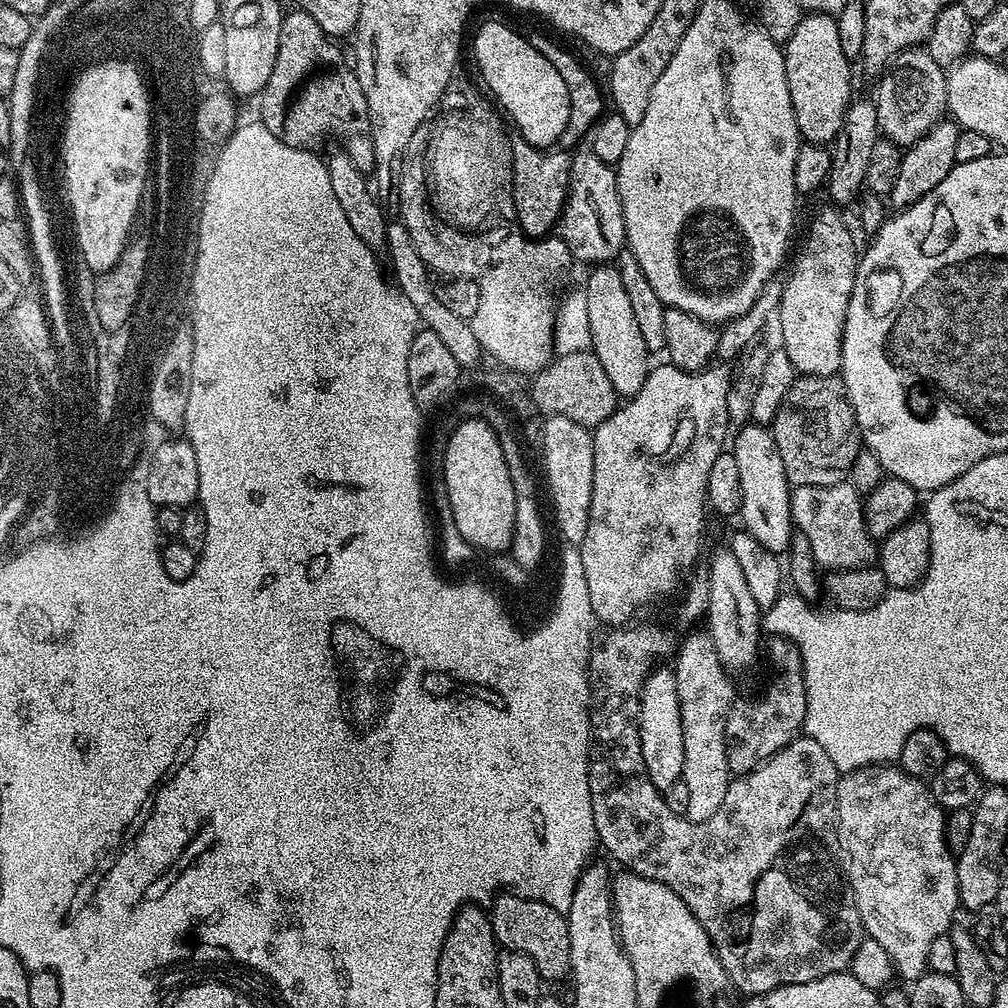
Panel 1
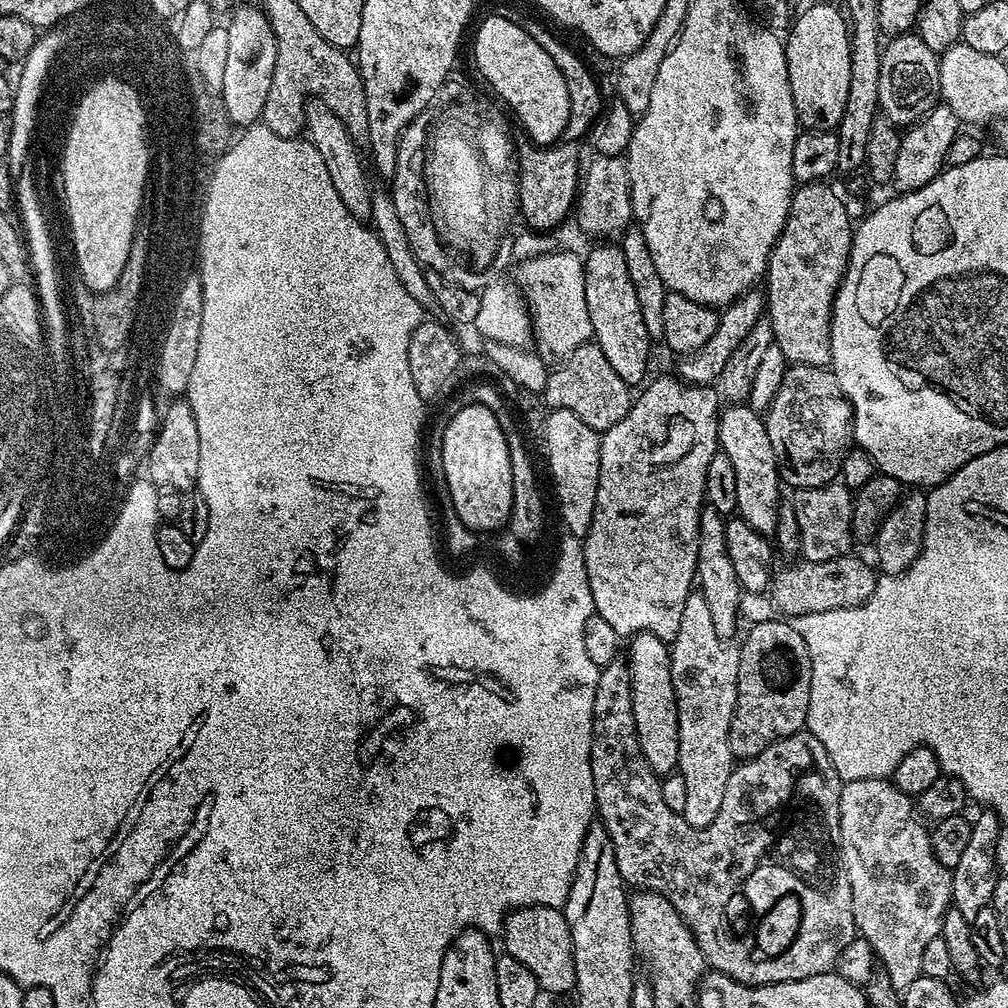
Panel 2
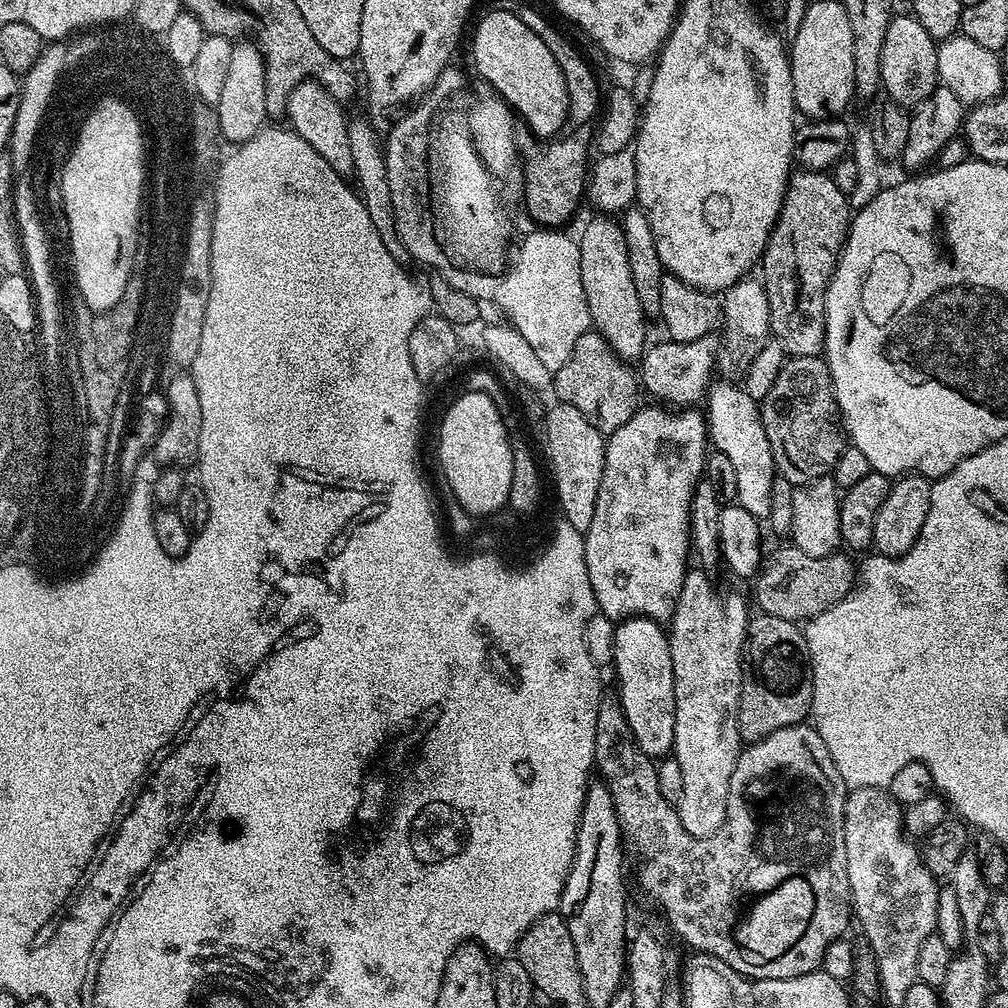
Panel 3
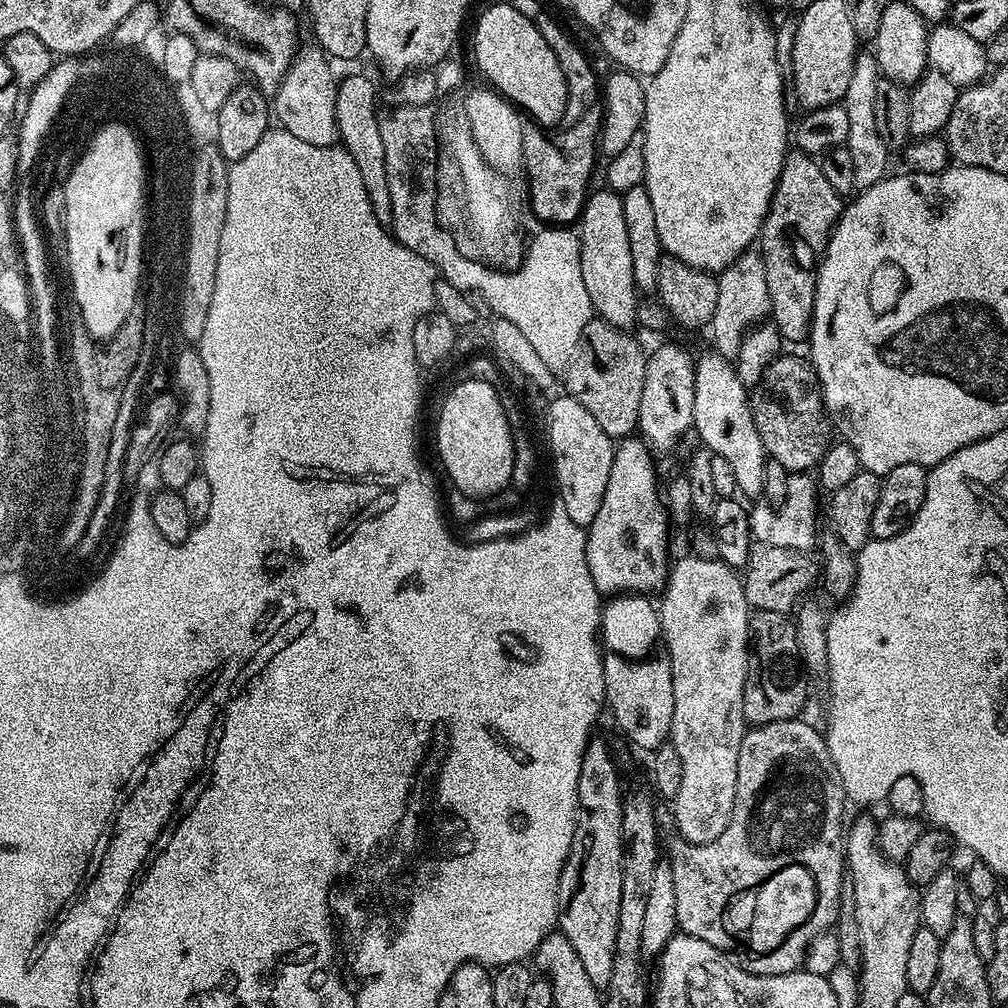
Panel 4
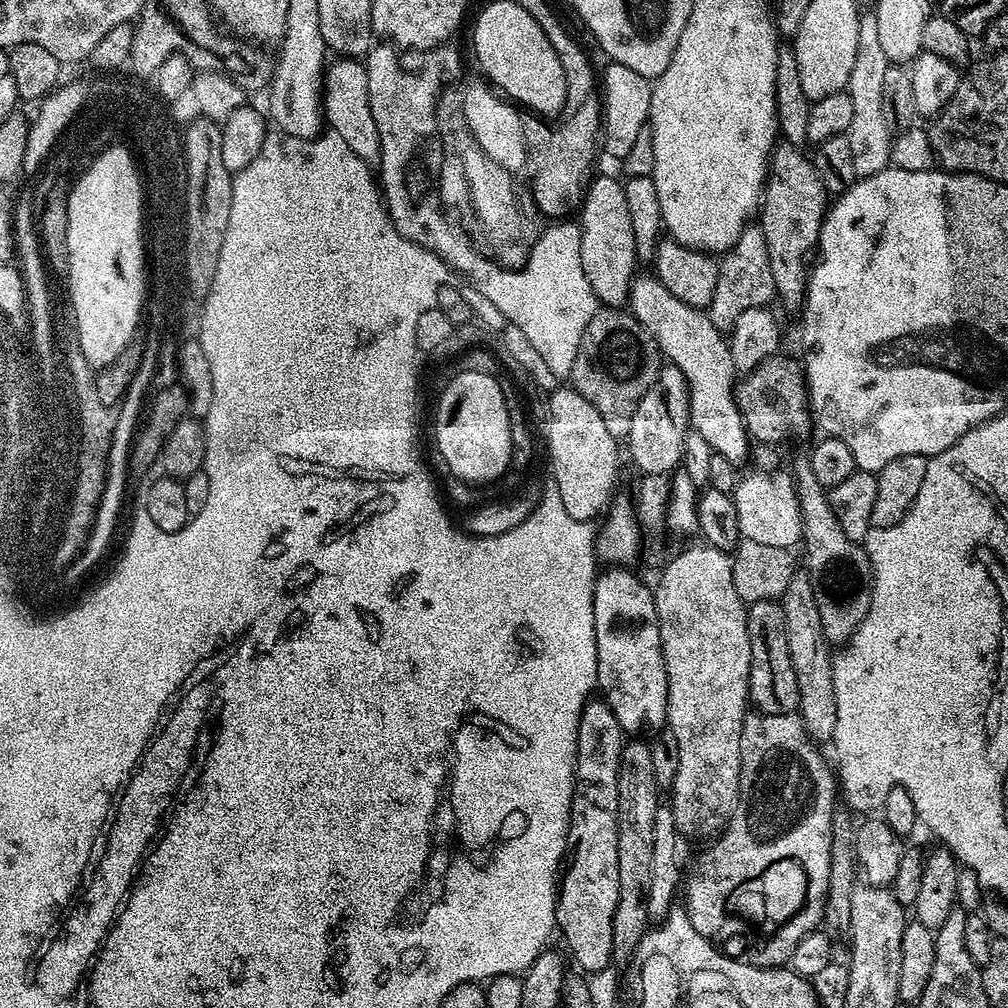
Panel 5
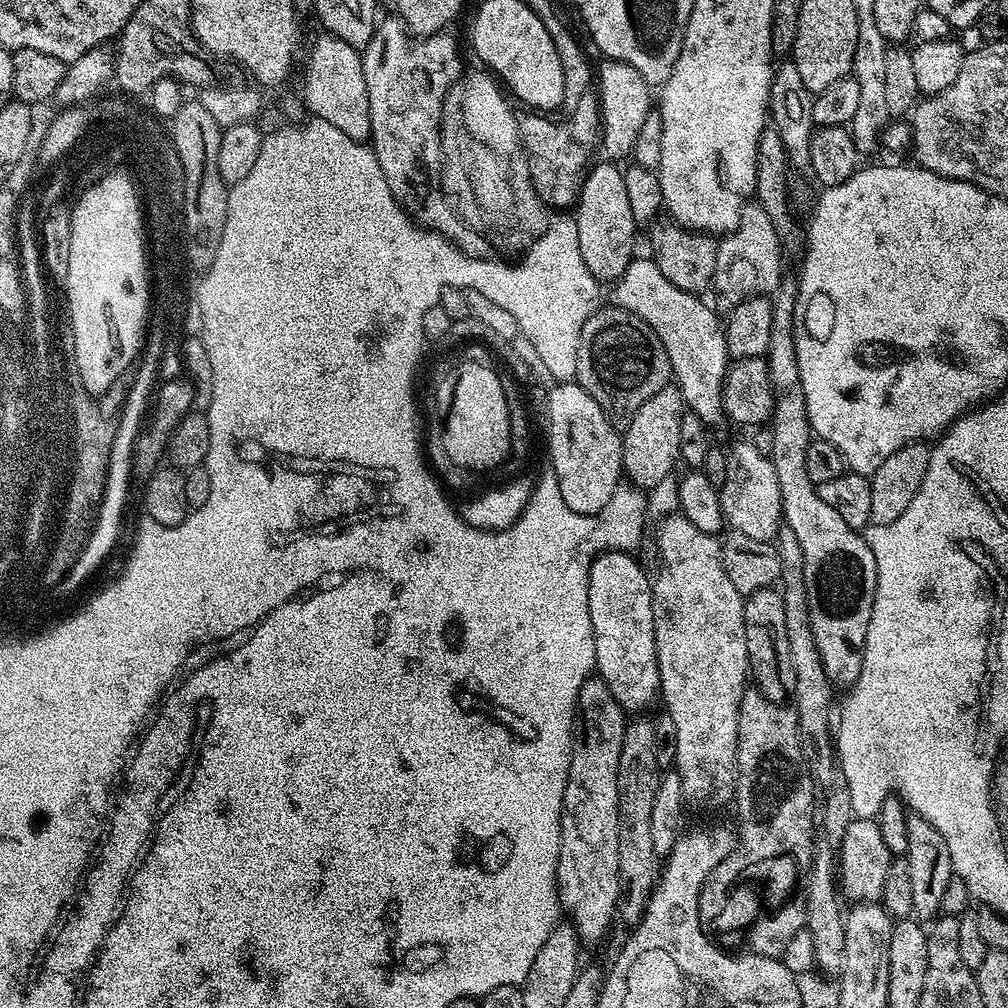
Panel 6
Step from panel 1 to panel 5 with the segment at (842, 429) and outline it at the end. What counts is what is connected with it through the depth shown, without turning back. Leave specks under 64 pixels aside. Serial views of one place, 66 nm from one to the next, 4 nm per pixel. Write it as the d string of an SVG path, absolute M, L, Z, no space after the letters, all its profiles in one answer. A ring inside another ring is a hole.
M777 354L758 367L743 373L736 382L736 405L744 419L749 437L758 444L783 445L783 440L800 436L810 428L810 405L804 370L799 363L783 360Z

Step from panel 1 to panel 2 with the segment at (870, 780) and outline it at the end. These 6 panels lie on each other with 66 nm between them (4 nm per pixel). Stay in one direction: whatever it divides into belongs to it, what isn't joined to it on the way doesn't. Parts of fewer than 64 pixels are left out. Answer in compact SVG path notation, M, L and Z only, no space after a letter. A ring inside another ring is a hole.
M862 778L861 780L849 780L840 789L840 805L838 806L840 815L840 838L838 841L838 852L842 857L842 863L846 874L850 878L852 887L852 901L854 902L854 918L859 935L870 942L875 959L882 965L883 970L890 976L891 982L896 989L902 990L918 978L922 970L922 950L929 942L940 934L940 927L944 921L944 915L947 914L952 904L952 873L938 858L934 858L932 849L932 837L927 827L920 825L921 817L918 815L917 805L913 797L907 796L898 786L888 778Z

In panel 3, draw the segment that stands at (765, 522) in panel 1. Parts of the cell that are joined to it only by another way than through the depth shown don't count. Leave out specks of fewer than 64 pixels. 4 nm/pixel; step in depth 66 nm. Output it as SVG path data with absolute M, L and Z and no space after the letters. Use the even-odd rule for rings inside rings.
M716 382L709 387L706 393L707 404L706 419L711 447L717 452L726 454L726 458L730 458L730 463L734 465L734 475L738 481L738 494L735 503L740 504L742 510L750 510L750 514L754 514L758 518L768 517L770 514L770 482L778 473L774 454L770 450L770 438L766 438L766 426L762 426L758 401L750 398L750 394L746 394L739 383Z

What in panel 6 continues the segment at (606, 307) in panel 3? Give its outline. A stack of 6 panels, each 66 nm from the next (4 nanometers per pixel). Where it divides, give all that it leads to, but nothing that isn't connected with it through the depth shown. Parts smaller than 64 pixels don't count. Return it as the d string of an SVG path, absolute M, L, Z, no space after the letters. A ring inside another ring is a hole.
M603 163L589 167L580 198L574 205L574 217L586 269L596 281L615 282L634 259L635 252L632 251L636 248L638 226L634 222L634 214L630 214L623 171L615 163Z

